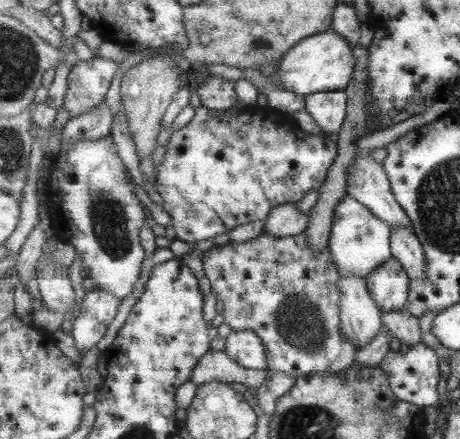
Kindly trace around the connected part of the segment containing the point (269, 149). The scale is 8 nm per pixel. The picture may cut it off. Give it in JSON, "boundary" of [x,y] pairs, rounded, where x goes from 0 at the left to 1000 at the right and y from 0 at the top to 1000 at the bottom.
{"boundary":[[[441,237],[424,251],[415,278],[367,312],[352,374],[341,378],[335,410],[389,549],[430,554],[454,542],[461,547],[474,533],[496,533],[515,515],[578,501],[593,474],[652,460],[678,431],[693,433],[704,424],[713,392],[728,374],[739,310],[670,305],[654,296],[648,278],[628,260],[604,255],[593,244],[591,264],[578,246],[557,246],[557,264],[548,255],[530,255],[522,269],[491,267],[480,255],[461,260]]]}

